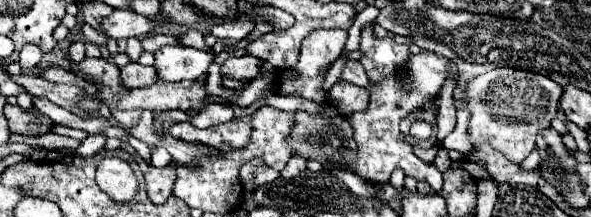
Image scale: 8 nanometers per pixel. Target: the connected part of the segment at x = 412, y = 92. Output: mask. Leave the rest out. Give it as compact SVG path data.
M419 53L419 55L411 55L411 59L407 61L407 75L405 77L391 77L387 81L383 81L381 85L371 85L367 81L365 69L359 61L347 61L345 69L341 73L343 81L367 87L371 93L371 101L369 101L369 109L363 113L351 113L351 125L355 131L355 141L359 147L359 159L355 161L355 171L373 183L381 183L381 181L389 181L389 175L395 167L403 167L405 175L411 175L415 179L425 179L429 181L433 191L441 191L443 187L443 173L437 171L437 167L429 167L427 163L423 163L417 155L413 155L413 149L409 143L399 139L399 119L409 115L413 109L423 107L423 103L429 97L437 97L441 93L441 85L447 77L447 65L445 65L445 57L439 57L435 53Z

